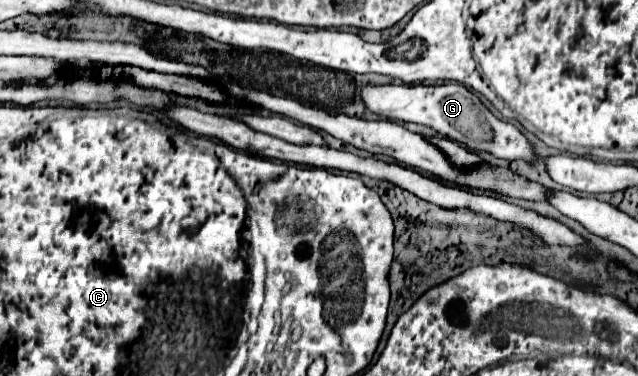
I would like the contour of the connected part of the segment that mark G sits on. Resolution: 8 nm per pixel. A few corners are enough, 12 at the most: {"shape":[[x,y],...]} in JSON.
{"shape":[[364,86],[380,118],[536,164],[532,142],[466,86]]}

